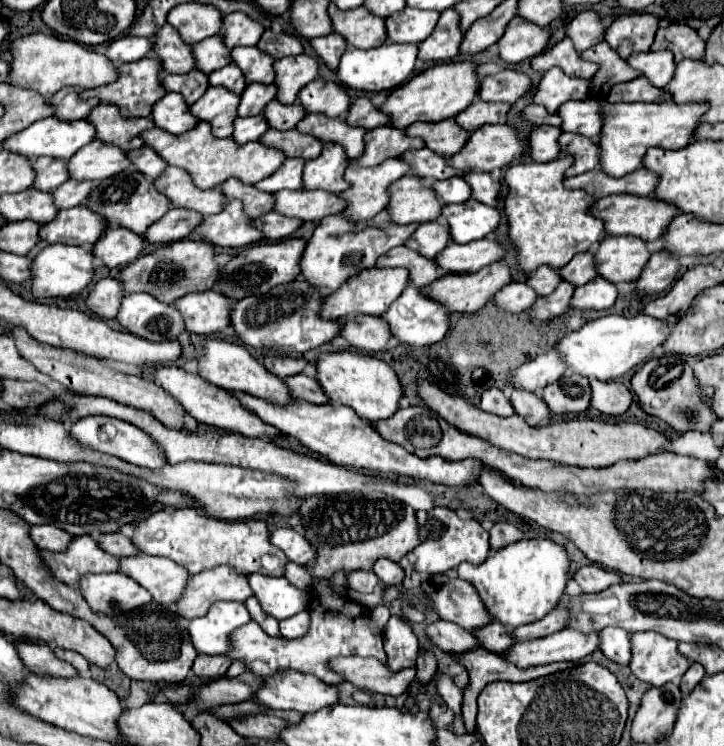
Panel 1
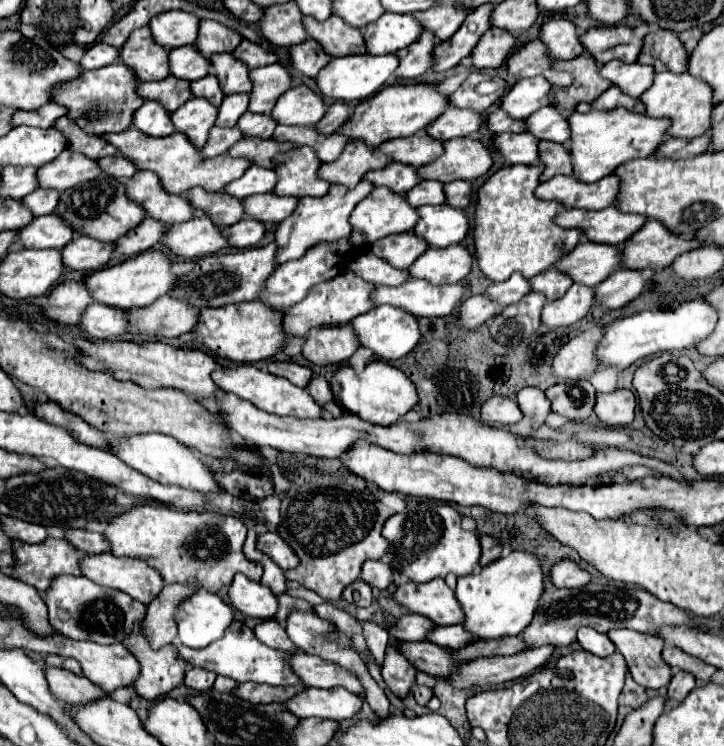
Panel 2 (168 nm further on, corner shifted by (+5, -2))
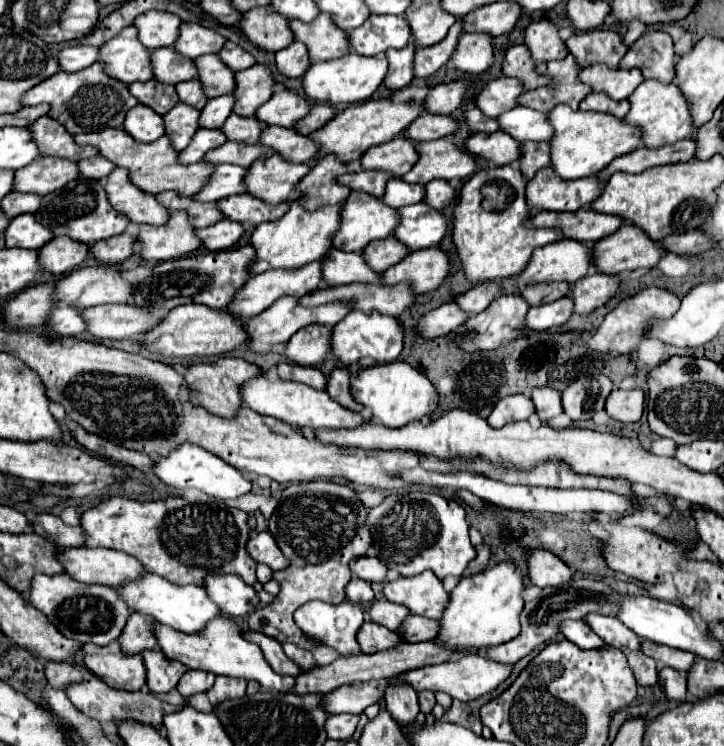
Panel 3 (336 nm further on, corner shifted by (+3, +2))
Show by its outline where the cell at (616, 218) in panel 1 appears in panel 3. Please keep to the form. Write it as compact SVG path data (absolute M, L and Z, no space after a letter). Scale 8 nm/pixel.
M580 208L576 212L538 212L530 218L530 226L536 228L562 228L564 238L578 242L598 242L614 234L624 220L620 216L610 216L596 212L592 208Z

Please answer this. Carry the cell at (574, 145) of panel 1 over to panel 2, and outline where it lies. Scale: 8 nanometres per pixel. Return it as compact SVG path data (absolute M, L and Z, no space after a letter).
M540 142L538 154L540 154L540 162L544 164L544 170L540 174L540 182L544 182L556 174L572 174L570 152L566 146L554 144L554 142Z

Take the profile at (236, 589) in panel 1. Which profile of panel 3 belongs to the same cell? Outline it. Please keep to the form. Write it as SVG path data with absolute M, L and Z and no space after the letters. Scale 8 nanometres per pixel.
M130 614L122 636L118 638L122 650L126 654L140 654L144 650L156 648L158 642L154 638L154 618L146 618L146 614Z

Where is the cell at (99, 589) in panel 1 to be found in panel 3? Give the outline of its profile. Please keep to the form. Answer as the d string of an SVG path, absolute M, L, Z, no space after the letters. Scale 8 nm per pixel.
M36 574L32 580L32 590L28 594L28 602L34 604L46 618L66 636L78 642L92 642L98 646L106 646L120 638L126 620L130 616L130 608L118 598L116 588L102 586L102 584L84 584L68 574Z

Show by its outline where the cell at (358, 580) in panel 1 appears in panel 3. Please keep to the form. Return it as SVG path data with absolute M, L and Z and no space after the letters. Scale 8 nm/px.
M352 578L346 586L346 598L354 604L368 604L374 600L374 592L368 582L364 582L360 578Z

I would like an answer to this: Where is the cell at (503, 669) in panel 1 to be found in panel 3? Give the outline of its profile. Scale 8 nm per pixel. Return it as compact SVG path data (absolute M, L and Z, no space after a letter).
M364 622L358 632L358 644L364 654L376 654L402 644L402 636L374 622Z

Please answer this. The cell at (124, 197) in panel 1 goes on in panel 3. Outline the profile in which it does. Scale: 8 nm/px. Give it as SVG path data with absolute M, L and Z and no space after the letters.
M78 178L68 182L64 188L50 192L44 196L40 210L34 214L38 222L42 222L46 228L54 232L54 236L70 236L72 240L84 242L84 244L94 244L98 240L122 234L130 220L124 214L118 214L112 206L110 200L106 198L104 182L102 180L88 180L88 178Z

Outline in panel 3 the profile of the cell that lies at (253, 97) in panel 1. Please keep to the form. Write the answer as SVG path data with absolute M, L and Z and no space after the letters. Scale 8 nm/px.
M232 94L212 98L200 114L200 126L202 128L222 128L226 118L232 114L232 108L234 108L234 96Z

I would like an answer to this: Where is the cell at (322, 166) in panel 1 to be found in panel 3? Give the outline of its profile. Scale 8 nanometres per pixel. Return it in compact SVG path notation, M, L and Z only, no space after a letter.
M274 154L266 160L256 160L250 166L250 174L246 176L248 194L262 198L270 204L292 202L302 196L296 188L298 182L310 172L310 164L298 164L284 160L280 154Z

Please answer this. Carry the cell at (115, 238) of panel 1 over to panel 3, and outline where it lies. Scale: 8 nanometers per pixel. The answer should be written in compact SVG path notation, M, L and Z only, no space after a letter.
M52 238L40 248L40 262L44 270L52 274L68 274L90 258L90 246L74 242L72 238Z

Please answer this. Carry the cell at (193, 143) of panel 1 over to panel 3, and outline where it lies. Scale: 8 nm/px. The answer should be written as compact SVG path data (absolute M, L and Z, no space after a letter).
M106 128L102 132L78 134L78 136L74 136L74 142L96 146L104 158L108 158L116 166L130 170L132 182L150 194L178 190L184 196L194 196L194 194L198 194L198 190L202 190L202 186L206 186L206 182L210 182L210 174L214 174L214 170L216 170L216 166L206 160L200 160L200 162L188 164L188 166L180 164L178 162L180 152L174 150L168 136L162 136L154 142L148 142L148 144L142 144L142 142L138 144L130 134L126 134L124 128Z

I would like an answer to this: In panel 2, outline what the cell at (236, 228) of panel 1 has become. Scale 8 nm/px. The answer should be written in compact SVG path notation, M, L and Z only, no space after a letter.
M194 210L194 216L188 222L170 226L164 232L162 244L166 246L166 252L182 258L200 258L228 248L220 228L216 228L202 210Z

